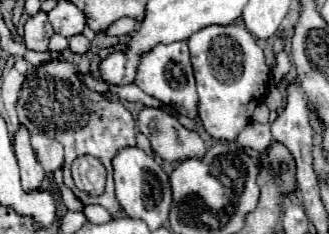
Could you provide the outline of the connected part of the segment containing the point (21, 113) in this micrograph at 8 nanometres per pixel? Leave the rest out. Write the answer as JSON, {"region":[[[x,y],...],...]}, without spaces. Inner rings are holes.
{"region":[[[51,58],[27,74],[27,80],[23,82],[23,88],[21,88],[21,96],[17,100],[17,116],[19,116],[19,122],[25,124],[25,128],[29,128],[29,132],[33,132],[33,134],[39,132],[39,134],[55,138],[57,142],[63,144],[63,148],[65,148],[63,180],[65,180],[65,186],[69,186],[83,204],[99,204],[99,206],[107,208],[111,212],[111,216],[115,216],[121,210],[121,206],[115,198],[111,160],[117,154],[117,148],[135,146],[137,126],[135,126],[131,112],[119,100],[103,96],[101,92],[95,92],[89,86],[85,86],[79,80],[79,72],[73,62],[61,60],[61,58]],[[83,154],[91,154],[91,156],[103,160],[103,164],[107,164],[107,188],[97,198],[87,196],[87,194],[79,196],[79,190],[75,188],[71,174],[69,174],[71,162]]]}

